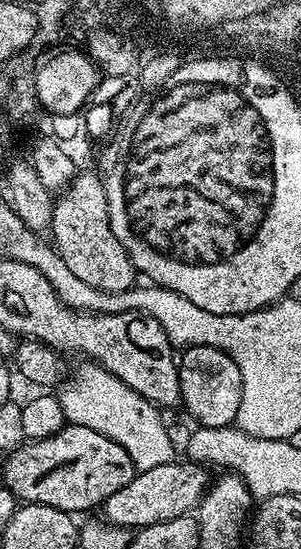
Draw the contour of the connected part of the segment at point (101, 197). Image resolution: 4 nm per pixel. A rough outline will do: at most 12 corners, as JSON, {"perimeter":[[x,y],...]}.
{"perimeter":[[98,172],[54,198],[50,240],[89,287],[130,289],[137,274],[109,227]]}

